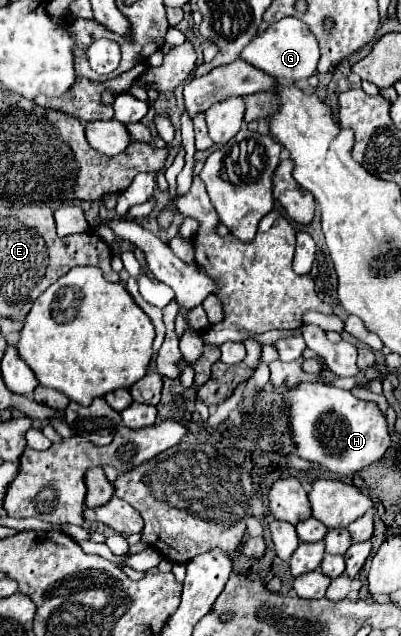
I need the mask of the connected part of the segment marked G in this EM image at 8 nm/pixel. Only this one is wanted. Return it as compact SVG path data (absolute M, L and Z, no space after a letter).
M287 16L287 18L271 24L265 32L257 34L253 38L253 42L247 48L243 48L241 58L245 62L249 62L251 66L263 70L265 74L275 76L277 80L299 82L299 80L305 80L315 74L317 60L319 60L319 48L317 48L317 40L309 32L309 28L301 20Z

